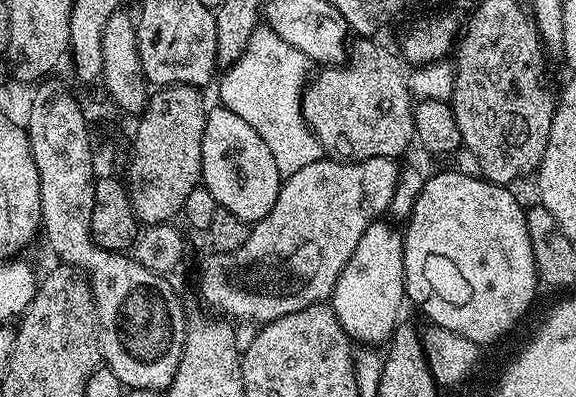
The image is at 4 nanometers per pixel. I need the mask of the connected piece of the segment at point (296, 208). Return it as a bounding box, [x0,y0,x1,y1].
[200,156,402,324]

